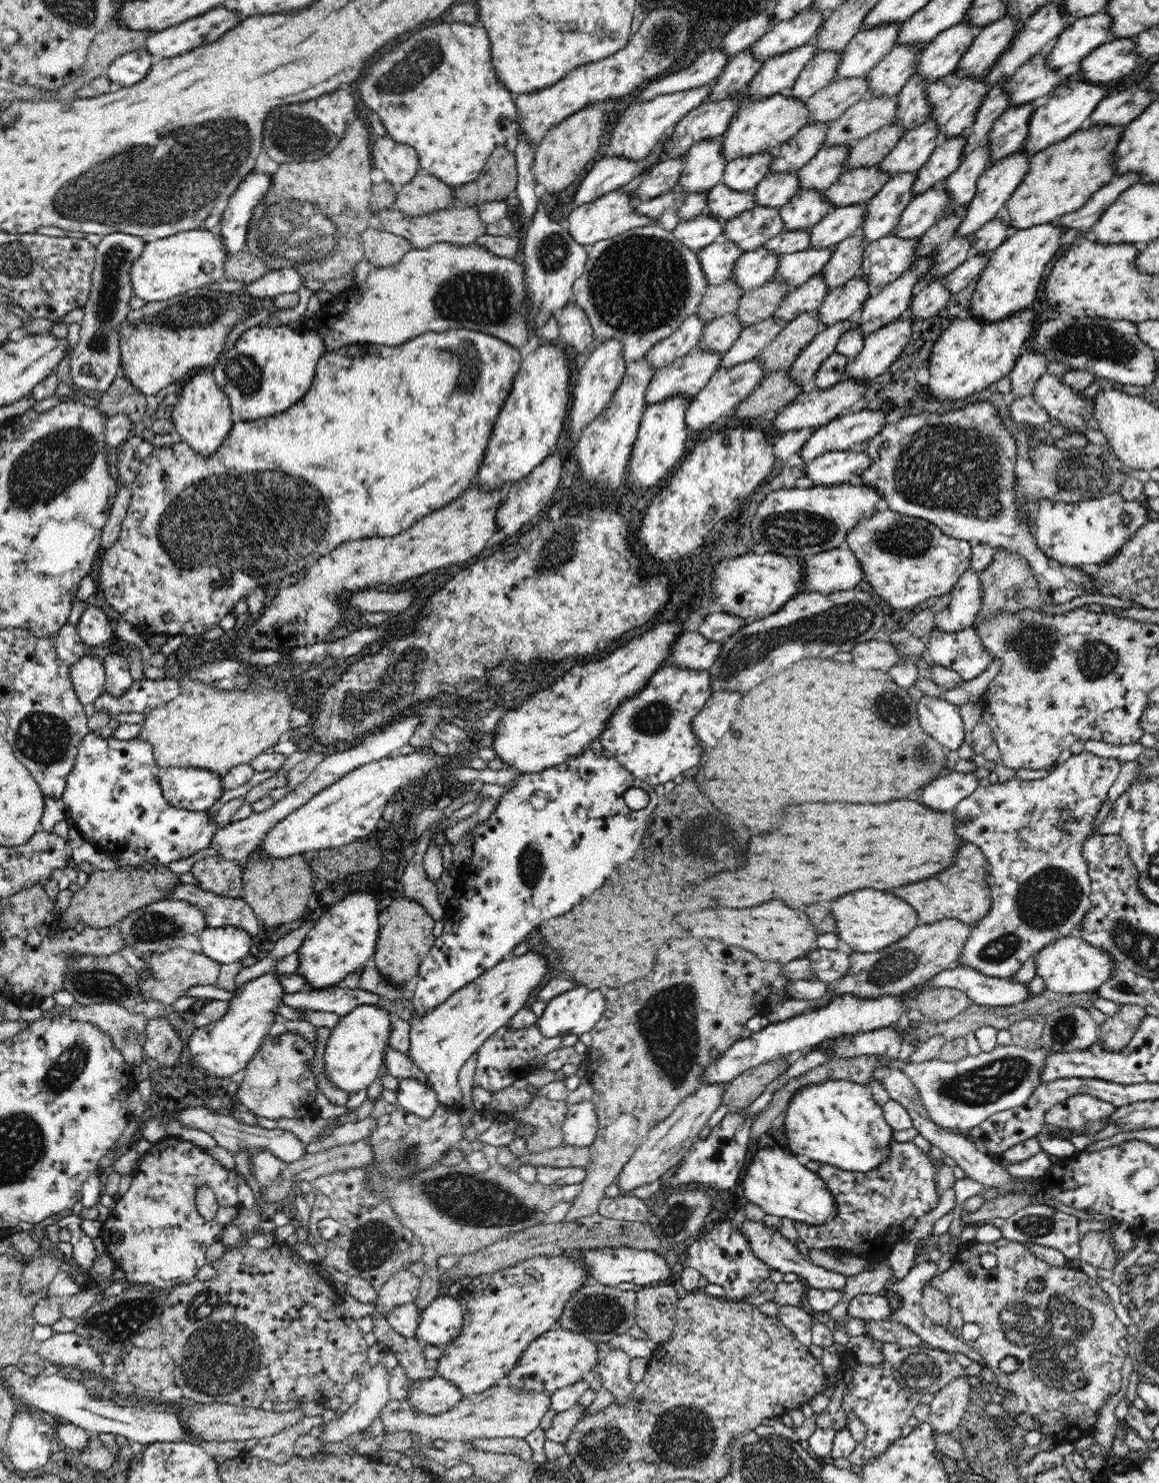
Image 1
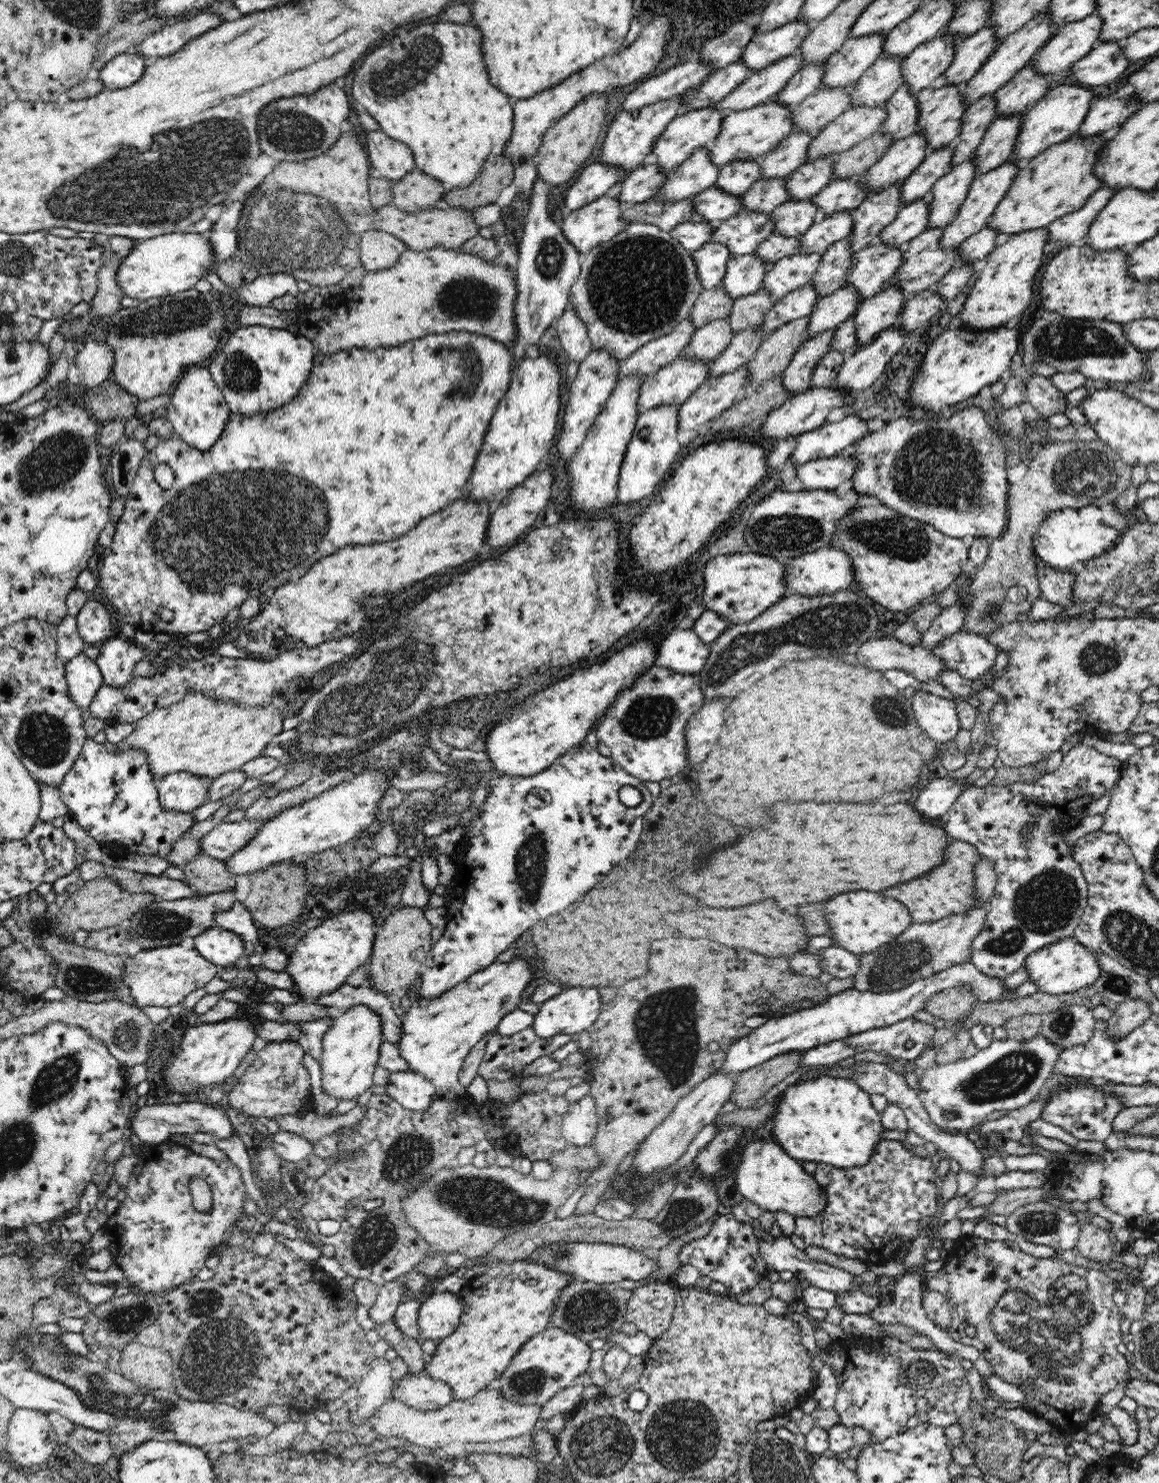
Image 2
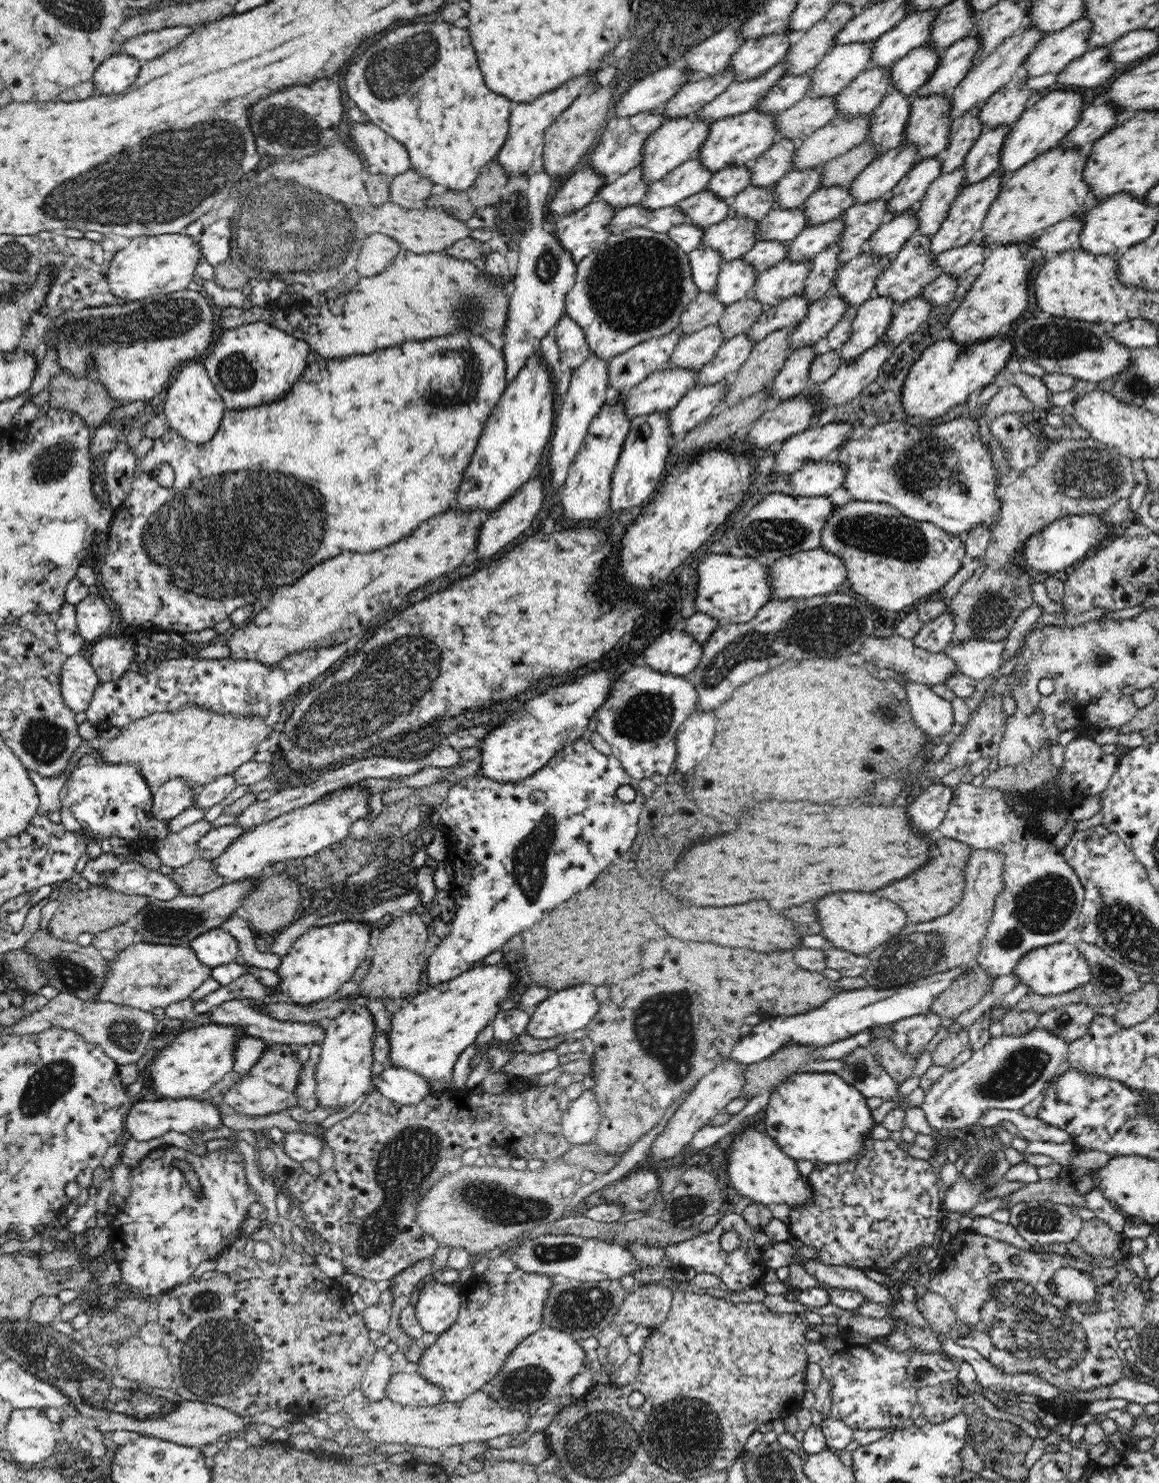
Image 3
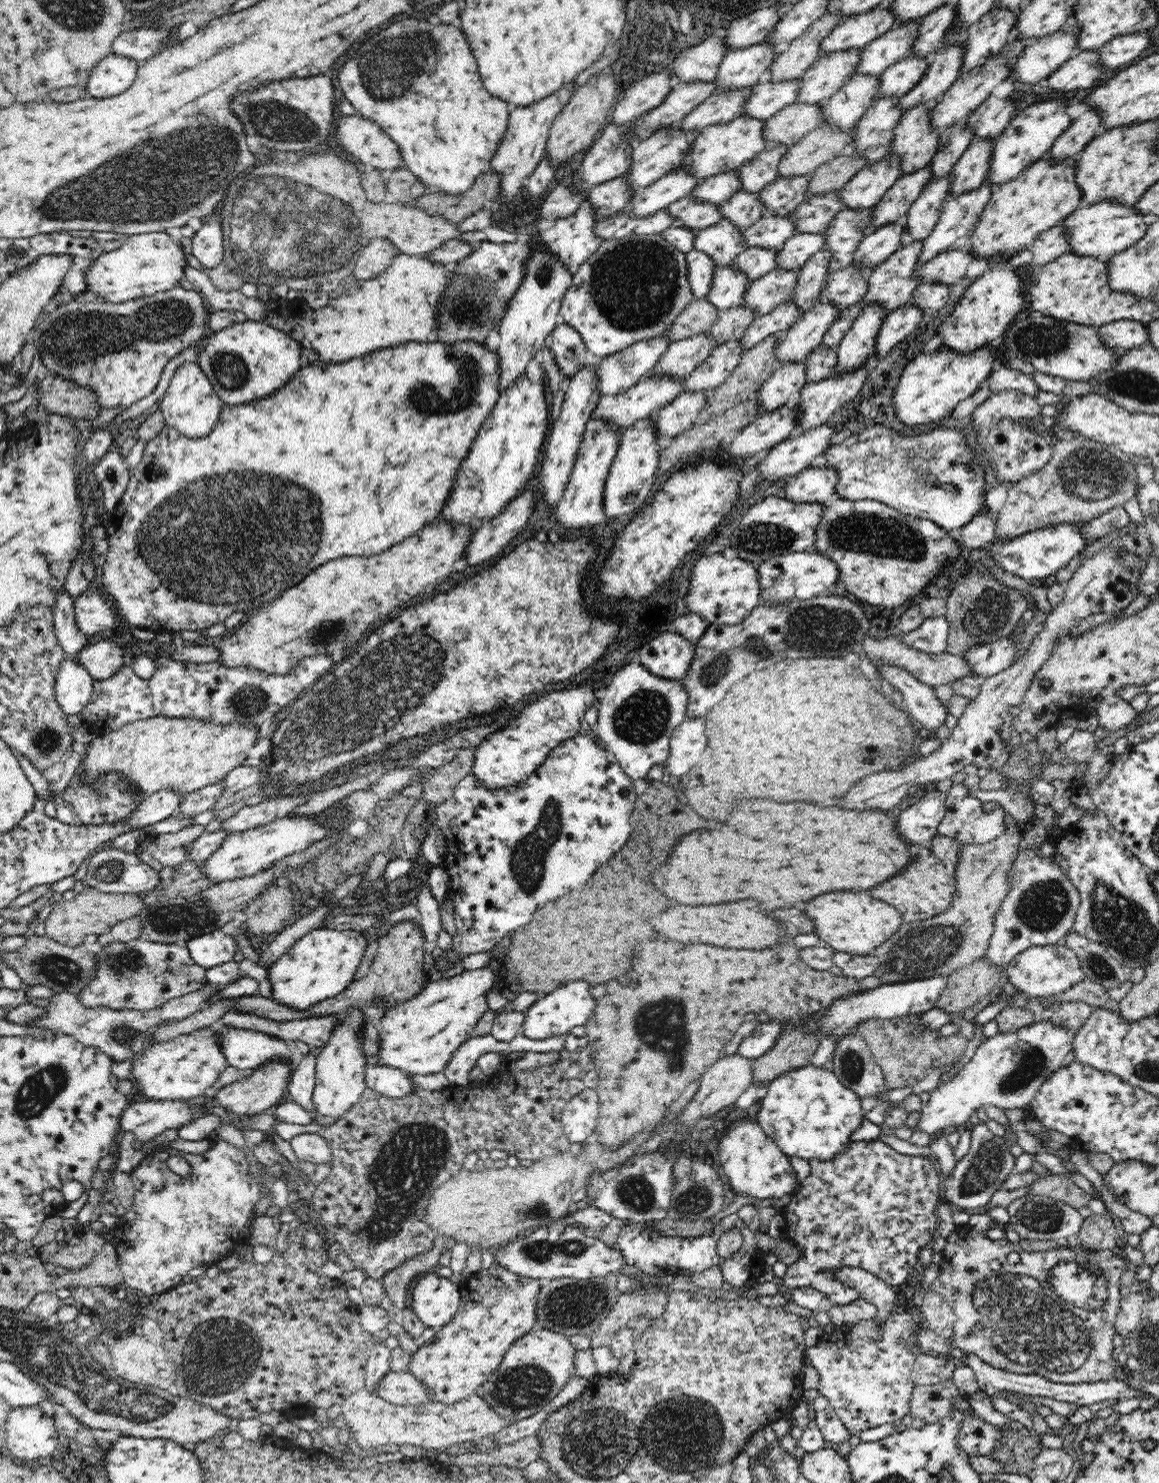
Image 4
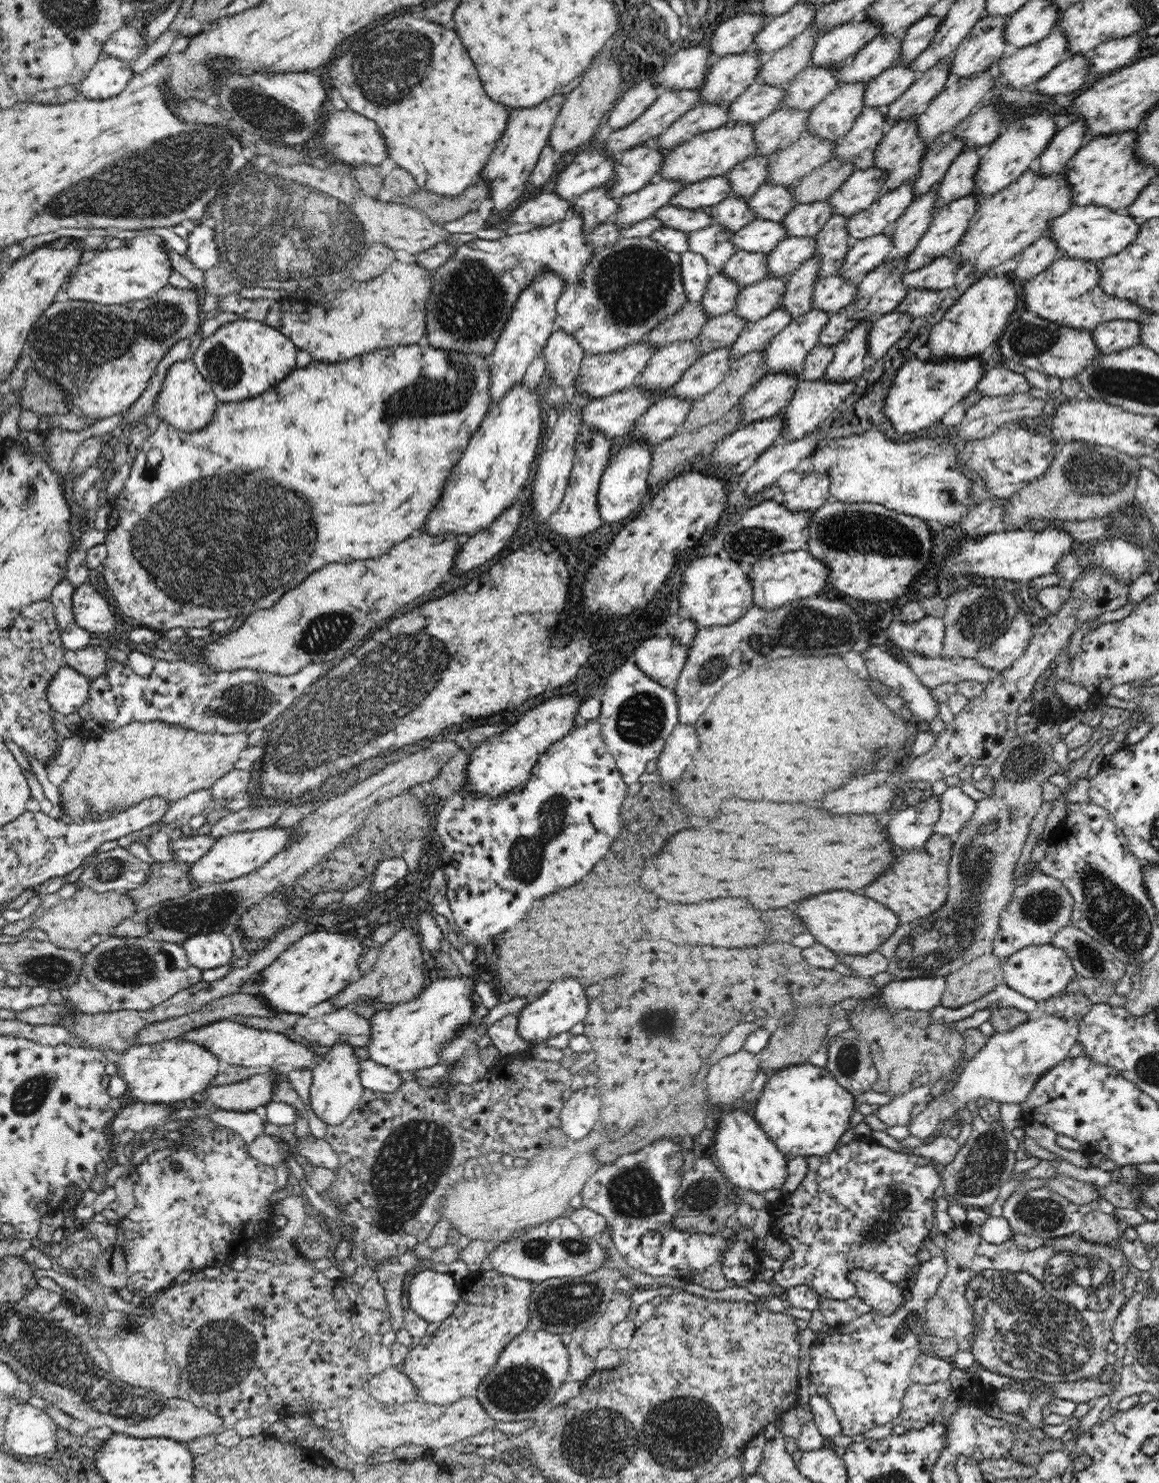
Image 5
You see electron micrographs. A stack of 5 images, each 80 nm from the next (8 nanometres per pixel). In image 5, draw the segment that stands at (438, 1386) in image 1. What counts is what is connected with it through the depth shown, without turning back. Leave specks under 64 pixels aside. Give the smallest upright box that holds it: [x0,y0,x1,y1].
[365,1366,418,1405]

